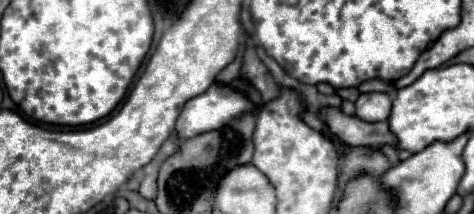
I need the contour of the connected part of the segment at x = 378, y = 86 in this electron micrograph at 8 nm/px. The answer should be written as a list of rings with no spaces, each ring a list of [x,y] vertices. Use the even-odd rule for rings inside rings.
[[[367,80],[359,84],[359,92],[393,92],[391,82],[385,80]]]

